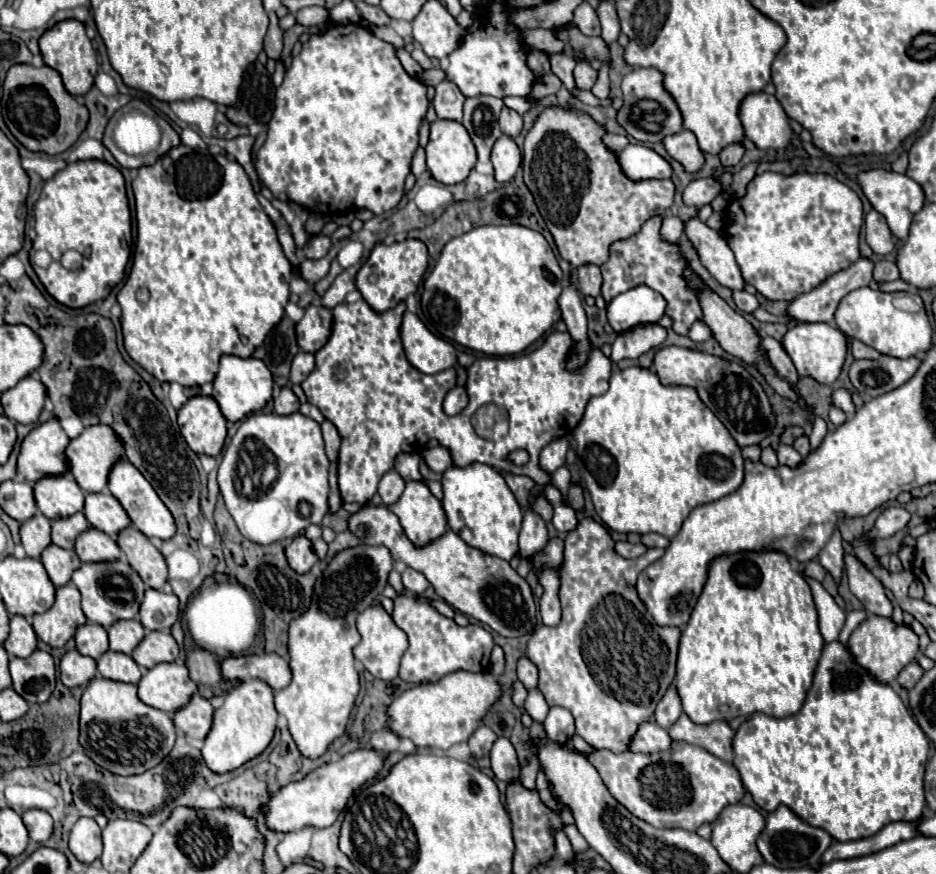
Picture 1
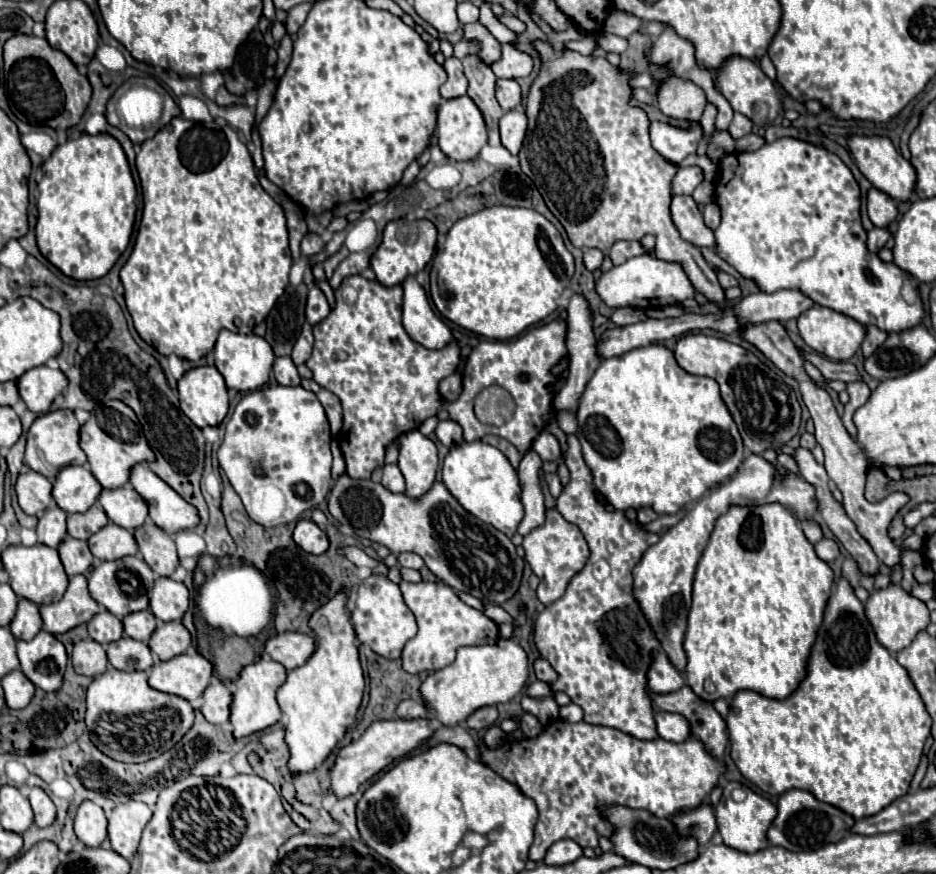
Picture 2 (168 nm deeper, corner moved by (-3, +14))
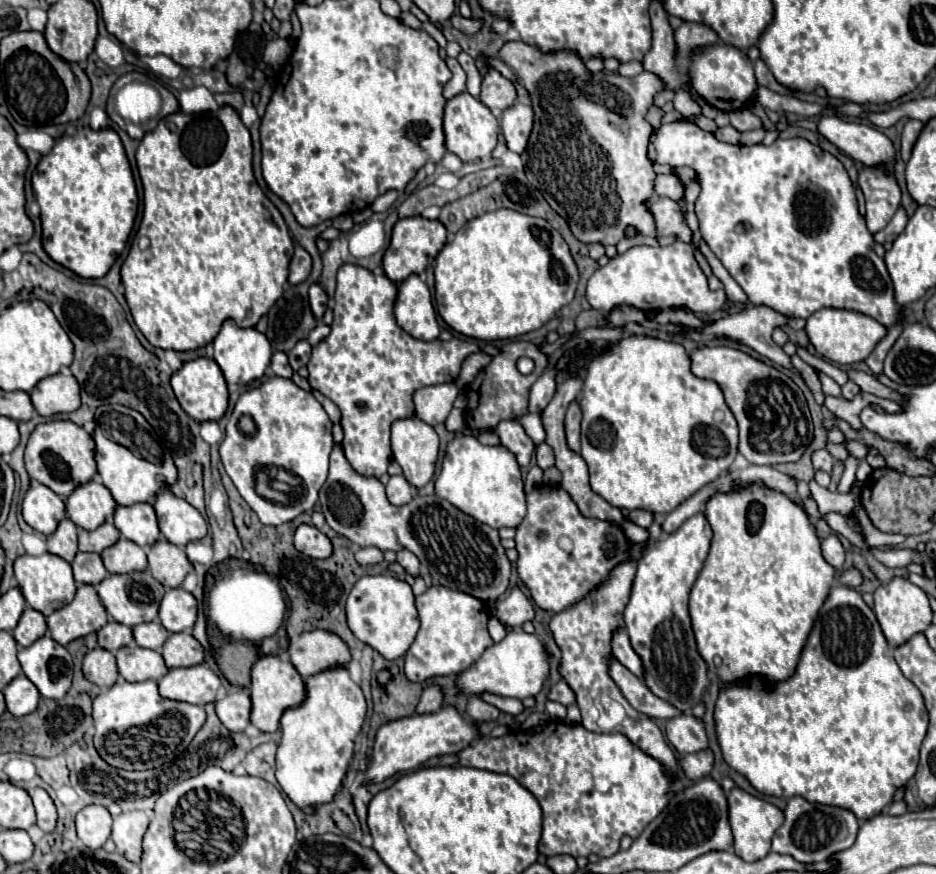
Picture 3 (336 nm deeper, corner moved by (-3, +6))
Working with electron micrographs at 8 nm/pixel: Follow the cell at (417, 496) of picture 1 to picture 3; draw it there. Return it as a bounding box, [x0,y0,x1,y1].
[391,415,439,487]

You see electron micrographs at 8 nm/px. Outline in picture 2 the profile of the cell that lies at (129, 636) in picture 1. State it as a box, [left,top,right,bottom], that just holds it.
[123,609,157,643]

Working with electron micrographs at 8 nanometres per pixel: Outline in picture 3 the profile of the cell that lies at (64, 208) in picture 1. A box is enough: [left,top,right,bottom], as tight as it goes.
[31,127,139,279]

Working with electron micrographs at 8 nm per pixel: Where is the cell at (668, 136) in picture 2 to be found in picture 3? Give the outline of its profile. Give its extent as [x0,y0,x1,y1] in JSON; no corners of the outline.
[653,121,901,327]

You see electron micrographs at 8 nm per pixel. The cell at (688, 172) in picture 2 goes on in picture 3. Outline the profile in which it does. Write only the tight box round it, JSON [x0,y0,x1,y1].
[653,173,685,201]

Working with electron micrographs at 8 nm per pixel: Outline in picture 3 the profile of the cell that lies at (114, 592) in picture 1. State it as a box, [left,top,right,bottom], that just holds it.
[97,571,165,627]

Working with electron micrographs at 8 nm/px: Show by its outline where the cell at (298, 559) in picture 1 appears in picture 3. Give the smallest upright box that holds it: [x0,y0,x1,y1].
[295,525,331,559]

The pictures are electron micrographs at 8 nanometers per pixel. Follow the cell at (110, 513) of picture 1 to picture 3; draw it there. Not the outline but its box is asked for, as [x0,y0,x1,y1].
[113,503,161,547]

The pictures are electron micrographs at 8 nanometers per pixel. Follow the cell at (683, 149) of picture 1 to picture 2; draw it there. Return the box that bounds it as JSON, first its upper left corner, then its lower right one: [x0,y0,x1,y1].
[651,65,707,121]

